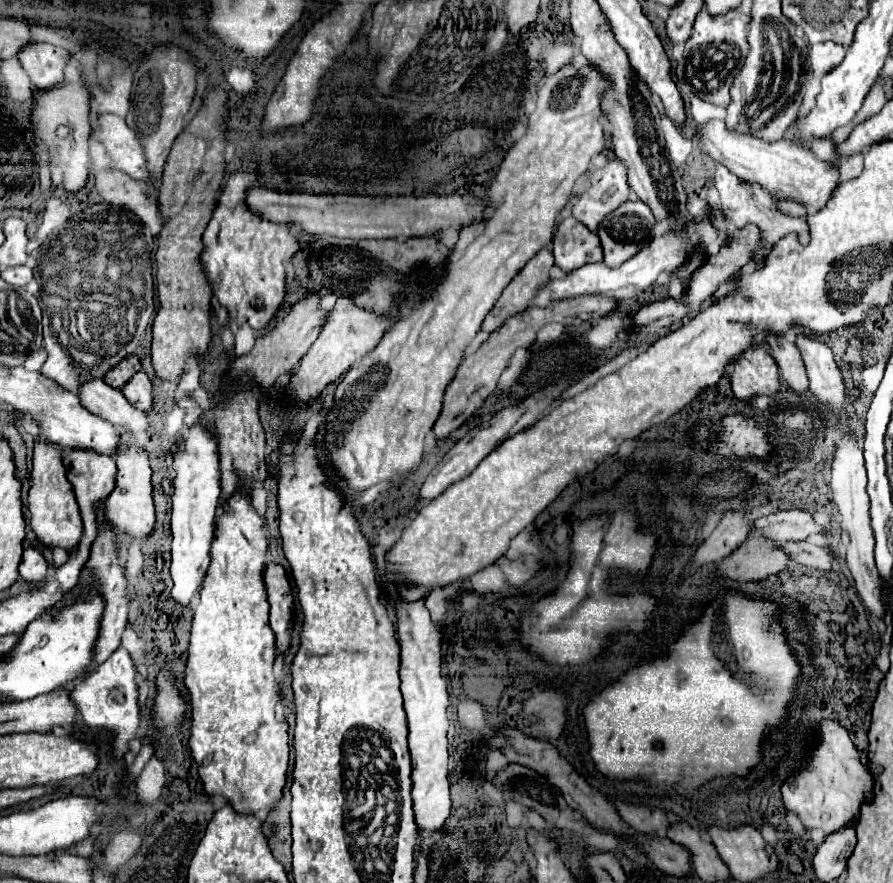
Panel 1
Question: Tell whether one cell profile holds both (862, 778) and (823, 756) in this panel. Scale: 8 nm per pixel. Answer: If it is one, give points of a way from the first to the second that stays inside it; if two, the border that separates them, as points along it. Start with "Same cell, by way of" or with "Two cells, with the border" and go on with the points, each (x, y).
Same cell, by way of (855, 784)

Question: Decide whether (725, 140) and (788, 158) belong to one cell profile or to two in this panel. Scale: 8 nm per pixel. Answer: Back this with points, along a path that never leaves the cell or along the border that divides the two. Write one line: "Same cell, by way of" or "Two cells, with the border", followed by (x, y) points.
Same cell, by way of (757, 155)

